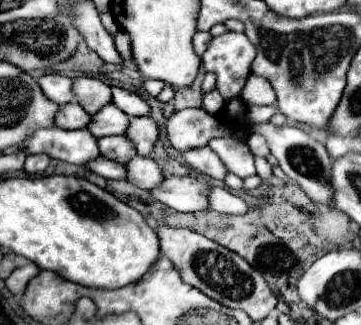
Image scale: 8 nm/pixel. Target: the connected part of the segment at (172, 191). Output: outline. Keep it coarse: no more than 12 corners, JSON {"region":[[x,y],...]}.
{"region":[[166,177],[152,195],[174,211],[208,209],[204,179]]}

